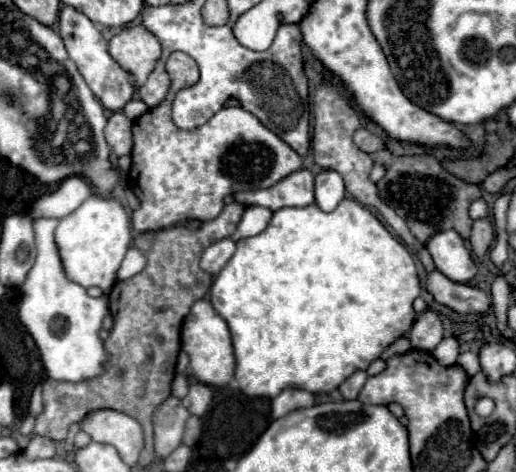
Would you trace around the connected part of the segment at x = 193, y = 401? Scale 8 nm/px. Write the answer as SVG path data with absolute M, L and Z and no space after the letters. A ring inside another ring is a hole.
M202 383L190 385L188 395L182 399L186 409L190 409L190 413L196 417L202 417L208 411L210 401L212 401L212 389L208 385L202 385Z

